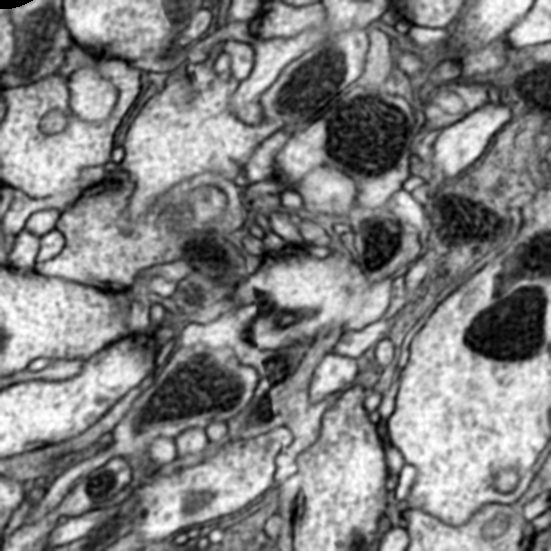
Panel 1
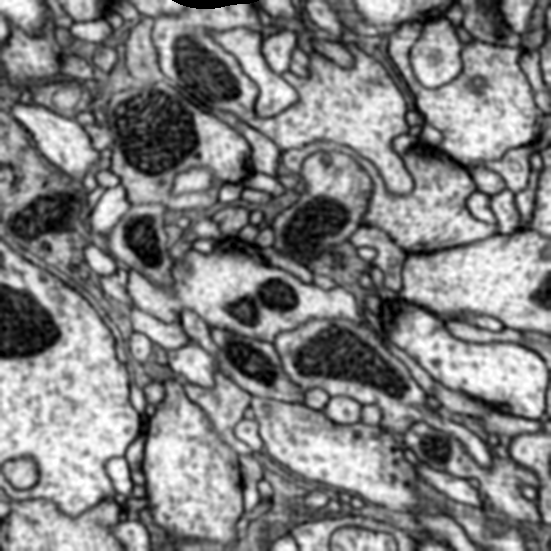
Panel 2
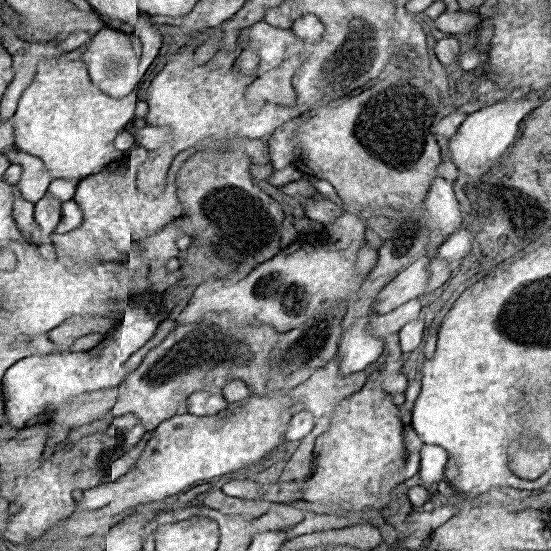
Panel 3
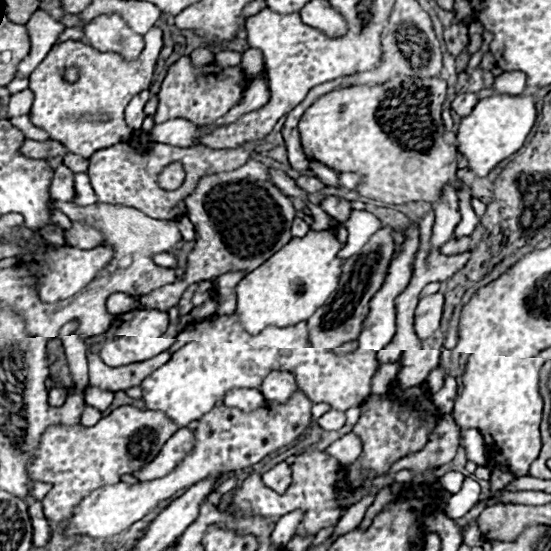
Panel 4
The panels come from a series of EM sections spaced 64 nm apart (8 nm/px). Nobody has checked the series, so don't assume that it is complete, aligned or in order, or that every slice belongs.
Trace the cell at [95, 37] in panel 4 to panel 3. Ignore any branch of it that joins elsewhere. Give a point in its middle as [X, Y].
[114, 66]

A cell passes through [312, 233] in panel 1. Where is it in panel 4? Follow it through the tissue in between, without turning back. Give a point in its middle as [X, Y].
[361, 224]

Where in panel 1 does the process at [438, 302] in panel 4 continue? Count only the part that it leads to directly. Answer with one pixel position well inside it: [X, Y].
[385, 352]

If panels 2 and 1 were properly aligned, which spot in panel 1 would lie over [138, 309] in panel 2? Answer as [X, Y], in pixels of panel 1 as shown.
[385, 315]

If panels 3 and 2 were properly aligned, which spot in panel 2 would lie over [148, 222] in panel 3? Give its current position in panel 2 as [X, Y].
[402, 232]

